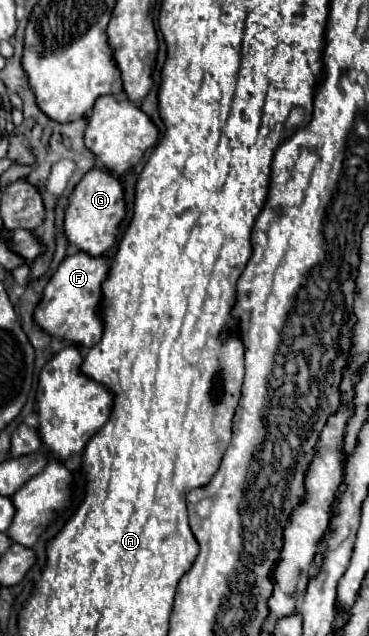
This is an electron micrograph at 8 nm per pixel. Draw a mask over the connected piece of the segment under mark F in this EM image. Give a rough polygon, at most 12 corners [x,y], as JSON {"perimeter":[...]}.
{"perimeter":[[65,257],[33,311],[47,335],[99,343],[109,261]]}

